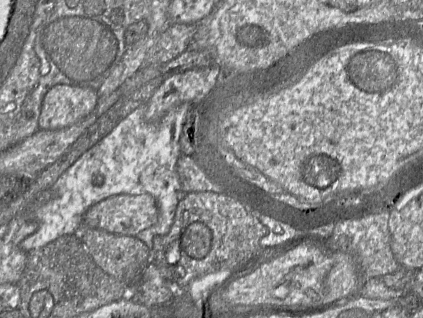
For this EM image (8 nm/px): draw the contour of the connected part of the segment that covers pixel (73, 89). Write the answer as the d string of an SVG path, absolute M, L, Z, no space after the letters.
M67 84L53 86L44 96L38 120L39 129L69 127L93 112L97 90Z

